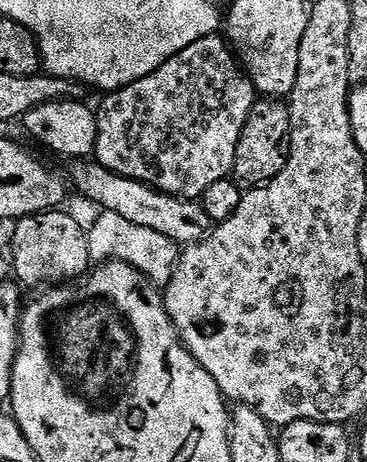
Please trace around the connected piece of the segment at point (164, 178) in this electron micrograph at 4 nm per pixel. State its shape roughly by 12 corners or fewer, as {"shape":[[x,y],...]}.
{"shape":[[214,33],[105,93],[95,161],[175,198],[231,175],[258,100]]}

